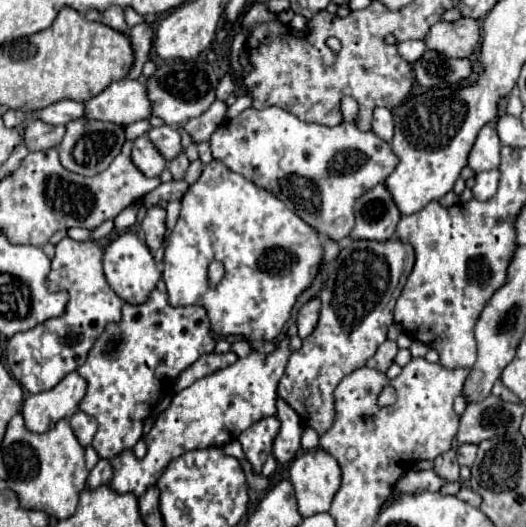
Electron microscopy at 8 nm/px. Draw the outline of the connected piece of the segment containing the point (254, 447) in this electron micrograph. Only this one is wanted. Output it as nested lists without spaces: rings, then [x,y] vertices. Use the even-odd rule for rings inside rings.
[[[277,416],[263,418],[239,434],[237,440],[241,442],[243,452],[257,474],[261,472],[263,462],[271,454],[277,434],[279,434],[279,418]]]

